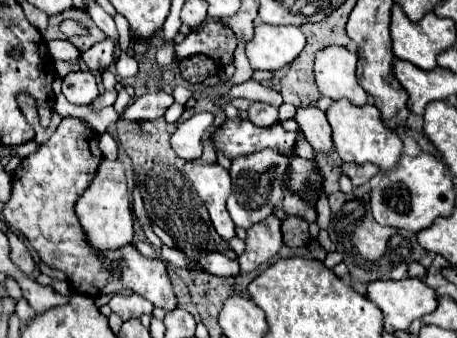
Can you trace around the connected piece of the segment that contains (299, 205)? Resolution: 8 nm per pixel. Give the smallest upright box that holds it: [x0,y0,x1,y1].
[275,189,317,223]

